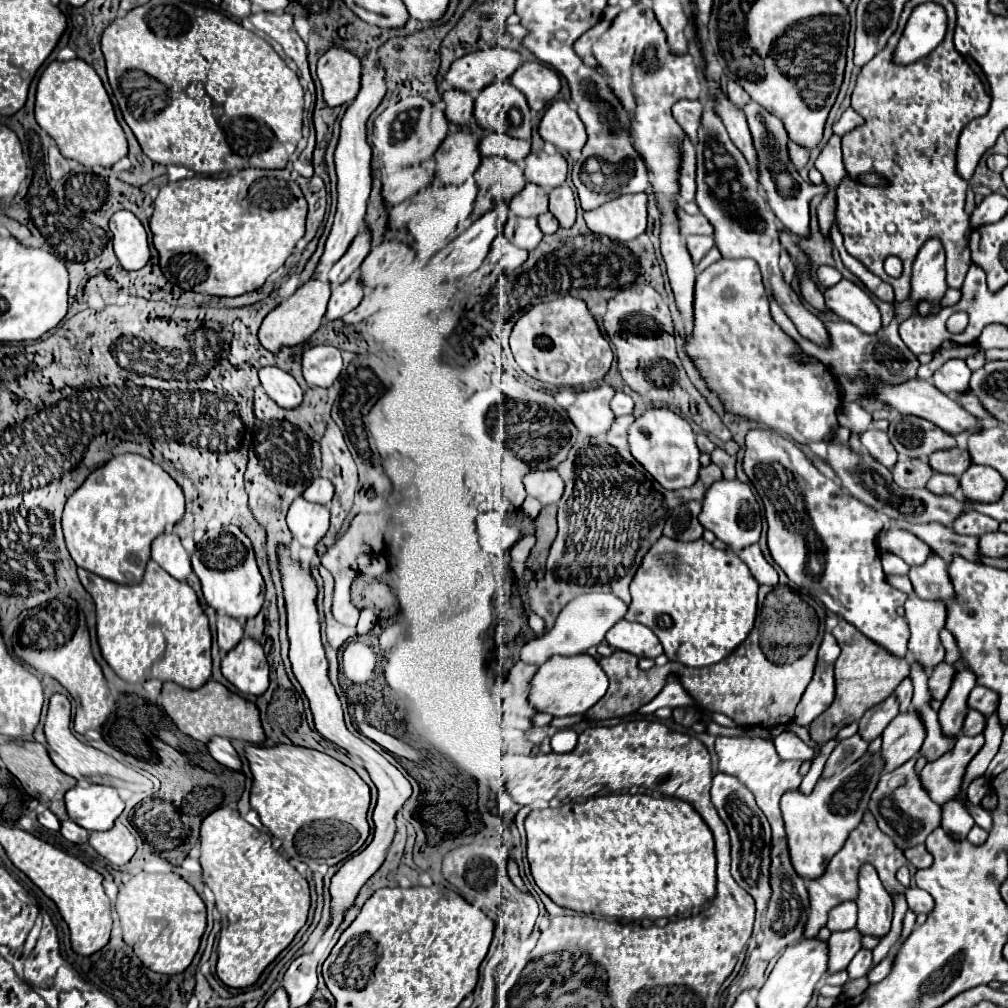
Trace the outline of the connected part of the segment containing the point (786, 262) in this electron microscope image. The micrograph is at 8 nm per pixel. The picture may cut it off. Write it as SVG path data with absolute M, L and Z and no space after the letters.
M782 251L780 253L780 269L782 269L782 273L784 273L784 279L786 279L786 283L792 283L792 257L788 255L788 251Z

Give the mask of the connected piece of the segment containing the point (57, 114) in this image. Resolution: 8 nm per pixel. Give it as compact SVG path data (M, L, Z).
M82 59L52 61L42 71L36 89L34 115L66 159L74 159L88 167L110 167L128 153L126 135L116 121L110 97L98 73Z

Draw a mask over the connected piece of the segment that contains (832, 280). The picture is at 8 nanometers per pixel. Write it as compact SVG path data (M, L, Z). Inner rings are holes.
M820 265L816 269L816 279L818 279L818 283L822 287L832 287L832 285L836 285L842 279L842 275L834 267L830 267L830 265Z

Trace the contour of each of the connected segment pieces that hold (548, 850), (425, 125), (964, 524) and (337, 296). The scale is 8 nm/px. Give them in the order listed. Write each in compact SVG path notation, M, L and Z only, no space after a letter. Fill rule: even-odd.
M613 793L604 797L592 797L584 803L568 803L556 809L534 809L526 817L526 835L528 835L528 861L530 871L536 885L560 907L574 909L578 913L593 914L603 919L616 919L626 923L637 923L641 919L656 920L662 917L684 915L692 907L700 907L702 903L710 901L716 895L716 857L714 857L714 839L708 825L700 819L700 813L682 799L672 797L654 798L642 793Z
M406 97L396 105L386 107L374 121L374 149L384 167L408 167L432 159L434 151L440 147L448 133L448 119L444 111L436 109L424 97Z
M964 511L964 515L960 515L960 519L956 519L956 523L952 523L952 529L960 535L986 535L998 529L998 521L988 517L988 515L980 515L978 511Z
M360 271L356 275L350 275L344 283L340 285L330 285L330 301L328 301L328 311L326 311L326 319L340 319L344 313L352 311L364 293L364 287L360 283Z

